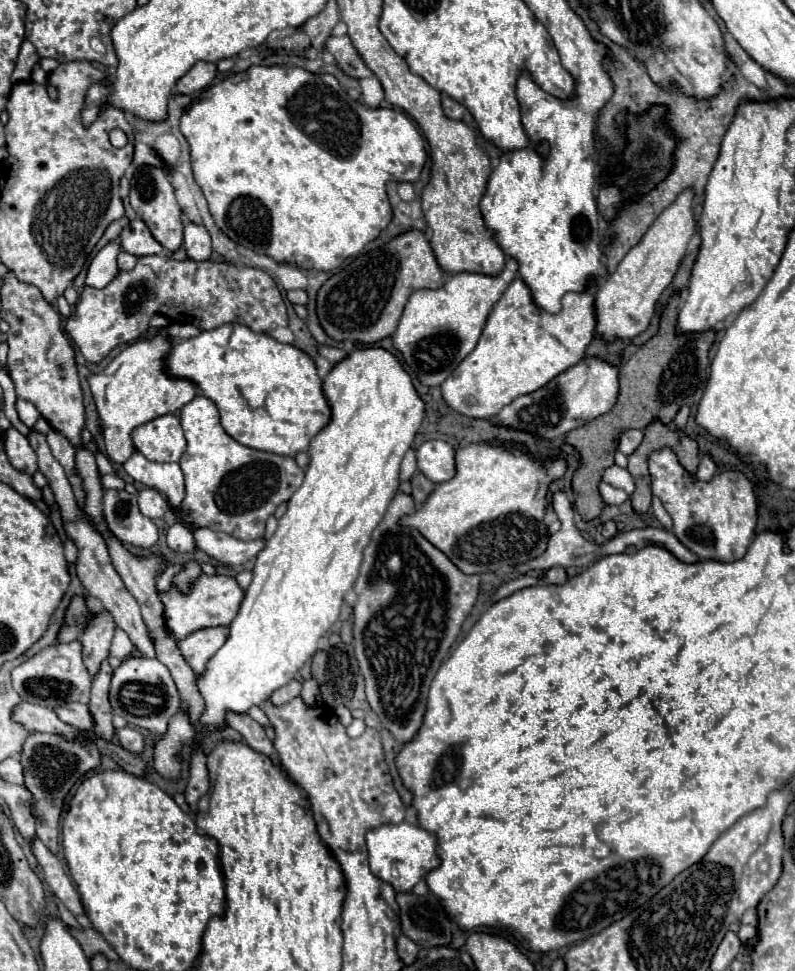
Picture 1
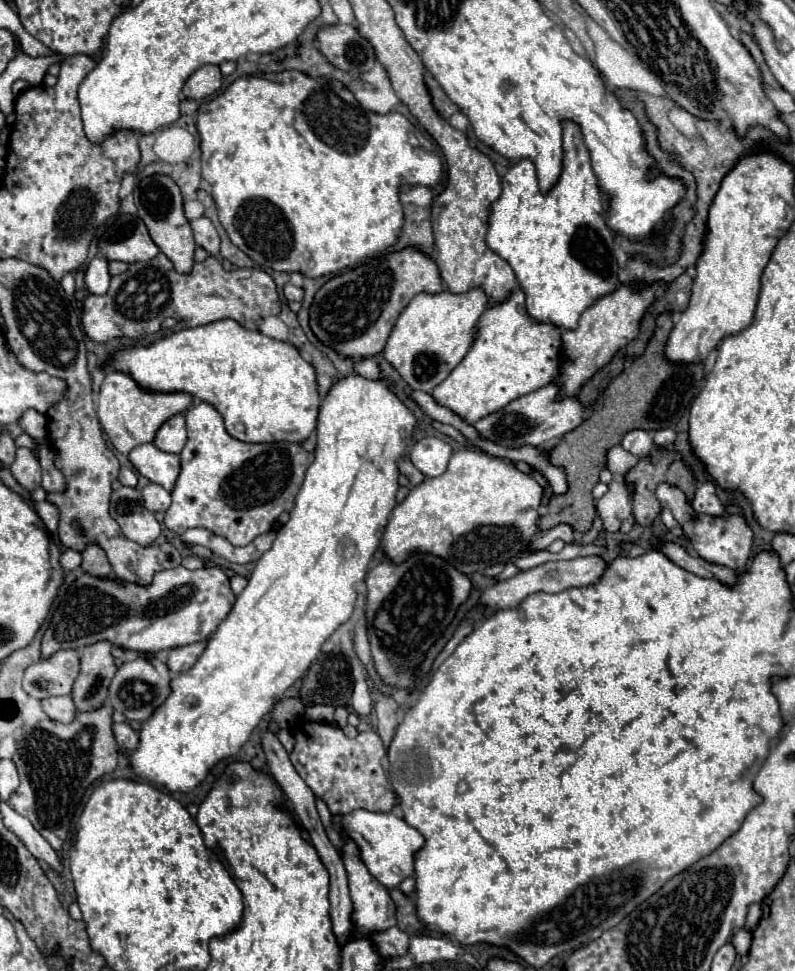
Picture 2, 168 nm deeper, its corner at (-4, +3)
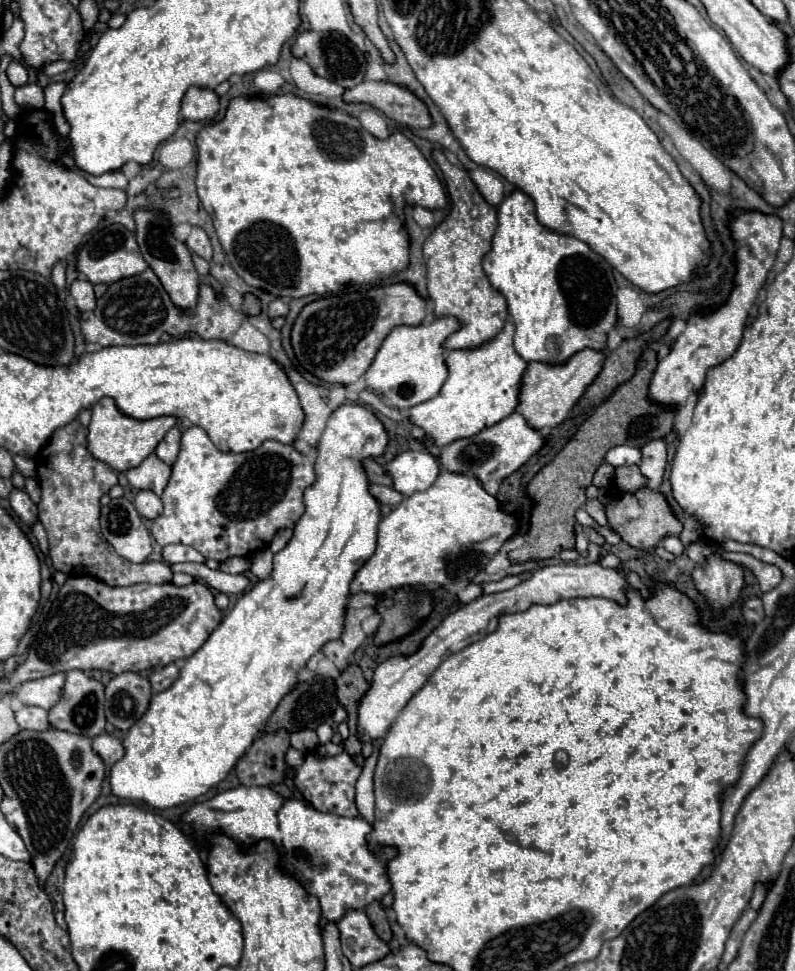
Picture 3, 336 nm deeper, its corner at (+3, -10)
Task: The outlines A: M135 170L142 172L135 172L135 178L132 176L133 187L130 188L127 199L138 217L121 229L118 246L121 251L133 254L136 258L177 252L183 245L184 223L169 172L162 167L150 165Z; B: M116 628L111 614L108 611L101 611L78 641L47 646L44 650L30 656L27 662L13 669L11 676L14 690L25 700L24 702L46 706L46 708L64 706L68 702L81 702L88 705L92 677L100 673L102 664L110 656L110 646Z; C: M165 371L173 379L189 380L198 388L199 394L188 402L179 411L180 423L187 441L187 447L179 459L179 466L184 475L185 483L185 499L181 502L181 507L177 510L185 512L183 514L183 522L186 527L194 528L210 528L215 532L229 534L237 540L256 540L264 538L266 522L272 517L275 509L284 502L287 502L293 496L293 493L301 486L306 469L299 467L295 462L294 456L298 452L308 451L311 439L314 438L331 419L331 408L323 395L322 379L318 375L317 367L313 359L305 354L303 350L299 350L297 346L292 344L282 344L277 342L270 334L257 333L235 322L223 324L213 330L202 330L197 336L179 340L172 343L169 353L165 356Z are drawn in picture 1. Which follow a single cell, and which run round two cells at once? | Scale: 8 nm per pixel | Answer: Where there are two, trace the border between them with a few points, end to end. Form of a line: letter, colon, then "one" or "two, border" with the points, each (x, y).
A: two, border (138, 216), (146, 225), (152, 237), (165, 251)
B: two, border (79, 640), (81, 660), (91, 677)
C: two, border (199, 394), (205, 395), (214, 404), (220, 425), (234, 439), (255, 449), (293, 457)

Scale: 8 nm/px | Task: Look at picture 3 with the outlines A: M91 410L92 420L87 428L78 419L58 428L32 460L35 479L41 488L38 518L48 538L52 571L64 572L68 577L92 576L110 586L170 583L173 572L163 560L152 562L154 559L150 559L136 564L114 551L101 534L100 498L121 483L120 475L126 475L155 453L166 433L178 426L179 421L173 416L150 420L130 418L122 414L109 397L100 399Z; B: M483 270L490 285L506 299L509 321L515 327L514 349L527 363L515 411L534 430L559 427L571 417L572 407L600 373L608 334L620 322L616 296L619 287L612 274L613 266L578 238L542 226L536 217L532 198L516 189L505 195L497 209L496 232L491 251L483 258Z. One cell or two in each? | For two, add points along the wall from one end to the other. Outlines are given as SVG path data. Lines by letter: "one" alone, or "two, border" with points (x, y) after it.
A: two, border (87, 428), (87, 451), (94, 458), (104, 461), (115, 472), (120, 474)
B: two, border (605, 352), (584, 348), (574, 353), (564, 363), (553, 364), (539, 361), (527, 363)

